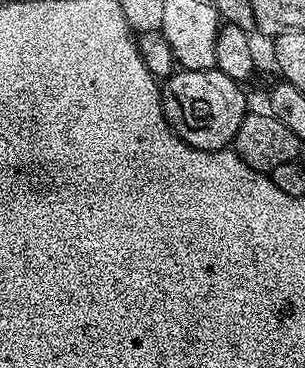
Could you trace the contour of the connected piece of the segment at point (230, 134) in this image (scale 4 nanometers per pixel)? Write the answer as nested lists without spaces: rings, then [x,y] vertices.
[[[180,69],[163,82],[160,102],[170,127],[183,141],[195,149],[214,153],[227,150],[235,142],[242,119],[250,112],[248,97],[240,89],[241,82],[222,75],[220,69]]]

